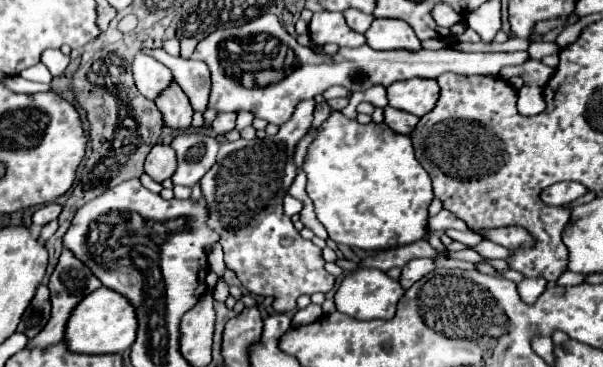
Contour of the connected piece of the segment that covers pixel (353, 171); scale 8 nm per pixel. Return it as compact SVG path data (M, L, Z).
M333 112L325 124L315 130L317 138L313 140L313 144L309 146L309 152L305 156L305 164L303 164L303 170L307 174L307 194L315 206L315 214L319 218L319 222L325 226L329 238L337 244L347 244L347 246L353 246L353 248L363 248L363 250L387 250L387 248L397 248L397 246L407 246L407 244L413 244L417 240L423 240L427 236L427 220L429 220L429 204L433 200L433 190L431 190L431 178L429 174L421 168L421 164L417 162L415 158L415 152L413 152L413 144L411 144L411 138L409 136L397 136L393 132L389 132L389 128L385 128L385 124L375 124L375 122L369 122L369 124L359 124L357 120L347 120L341 112Z

